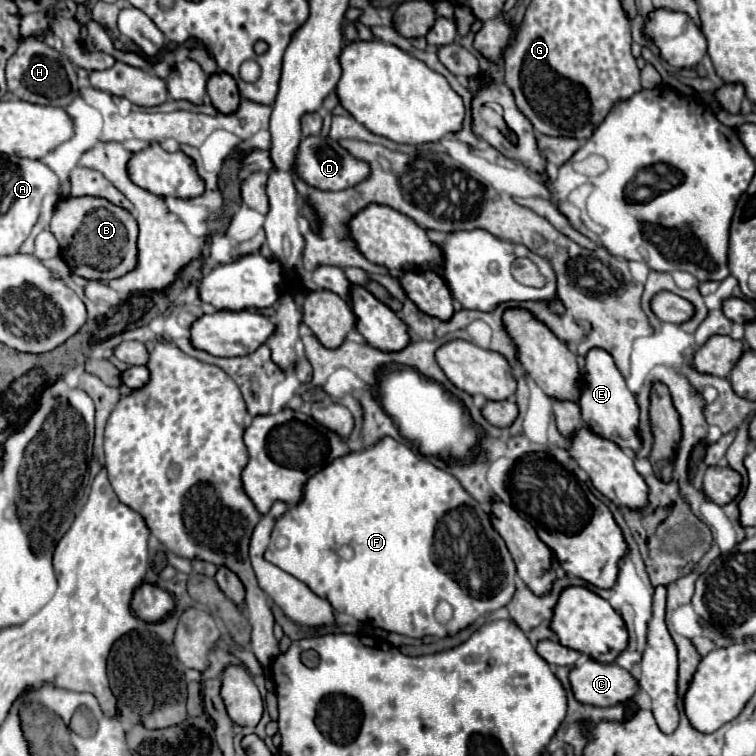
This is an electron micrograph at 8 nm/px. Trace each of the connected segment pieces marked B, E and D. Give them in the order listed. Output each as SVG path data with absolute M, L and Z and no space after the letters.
M61 196L53 208L49 230L61 244L61 258L69 270L85 280L113 280L135 268L137 222L125 208L105 198Z
M591 348L585 356L585 372L581 374L579 408L581 408L583 424L595 434L615 442L621 448L637 450L641 446L641 440L637 436L637 422L639 422L637 400L625 386L625 380L617 370L611 354L607 354L605 350Z
M313 134L303 138L303 142L299 144L299 154L295 154L295 174L301 180L305 180L309 186L315 186L319 190L345 190L359 184L363 178L367 178L369 166L353 158L329 136Z

